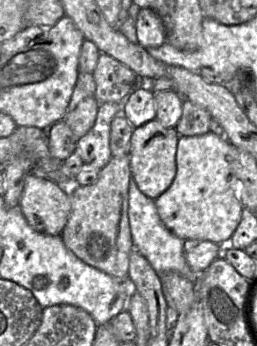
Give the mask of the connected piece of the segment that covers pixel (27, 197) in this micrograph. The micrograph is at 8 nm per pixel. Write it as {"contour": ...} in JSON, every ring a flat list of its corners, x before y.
{"contour":[[29,173,25,178,19,207,34,230,59,236,71,213,69,189,46,177]]}

